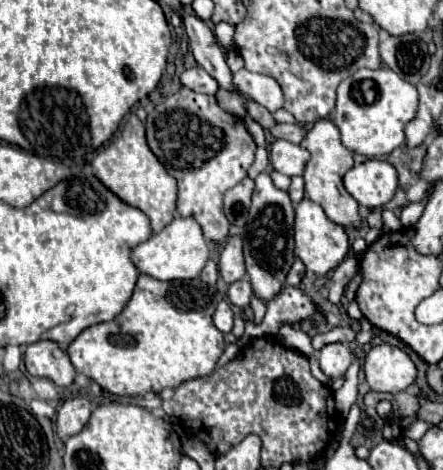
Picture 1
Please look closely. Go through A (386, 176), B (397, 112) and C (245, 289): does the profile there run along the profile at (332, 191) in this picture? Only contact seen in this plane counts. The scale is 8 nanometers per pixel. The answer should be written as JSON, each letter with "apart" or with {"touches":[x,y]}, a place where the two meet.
{"A":{"touches":[347,190]},"B":{"touches":[340,137]},"C":"apart"}

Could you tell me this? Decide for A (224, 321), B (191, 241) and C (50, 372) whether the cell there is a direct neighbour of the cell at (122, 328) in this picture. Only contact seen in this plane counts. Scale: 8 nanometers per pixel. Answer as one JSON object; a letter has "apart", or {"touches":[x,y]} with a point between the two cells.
{"A":{"touches":[213,320]},"B":{"touches":[167,280]},"C":{"touches":[70,360]}}

